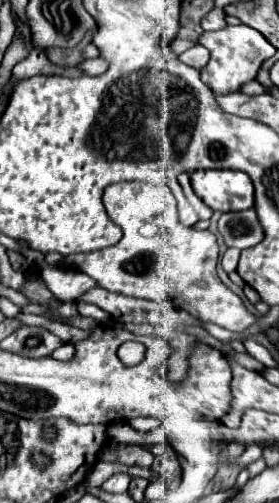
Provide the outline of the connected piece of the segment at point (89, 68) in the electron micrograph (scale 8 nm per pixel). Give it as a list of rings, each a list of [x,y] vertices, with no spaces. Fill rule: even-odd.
[[[103,57],[87,59],[87,61],[81,63],[81,69],[85,71],[85,75],[101,75],[101,73],[105,73],[109,69],[109,63]]]

